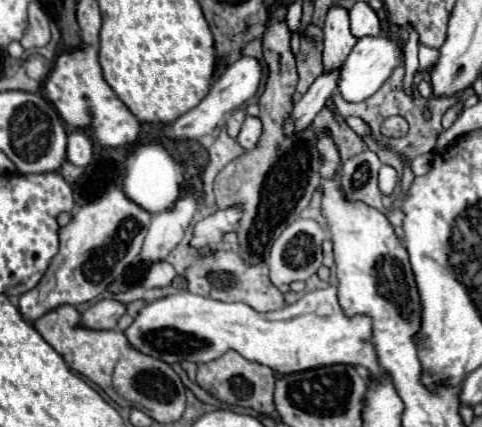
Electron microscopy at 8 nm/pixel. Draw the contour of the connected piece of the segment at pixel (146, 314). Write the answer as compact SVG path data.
M335 286L313 290L301 296L295 304L273 312L253 312L253 308L241 302L227 304L181 292L149 302L125 330L125 334L137 350L157 356L167 364L201 364L215 360L227 350L237 350L247 360L265 364L277 374L303 372L333 364L351 364L365 366L375 379L382 377L371 344L369 316L347 318L337 302Z

